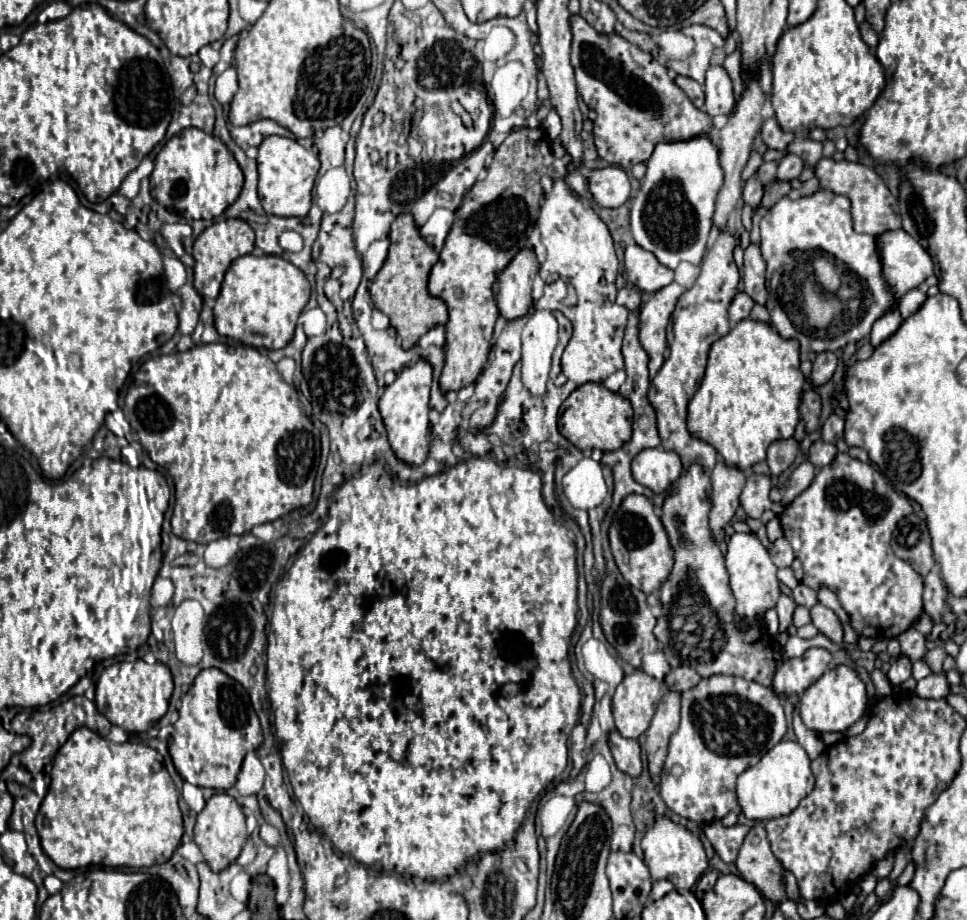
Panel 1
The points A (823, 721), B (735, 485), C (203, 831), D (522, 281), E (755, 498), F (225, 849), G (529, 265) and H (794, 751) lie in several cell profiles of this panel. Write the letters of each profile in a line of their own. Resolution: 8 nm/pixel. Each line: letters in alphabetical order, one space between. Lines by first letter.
A
B
C F
D G
E
H

